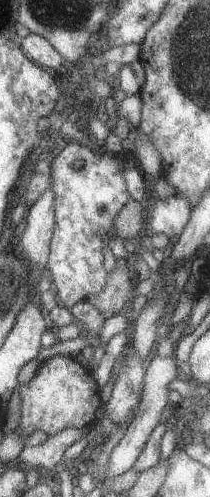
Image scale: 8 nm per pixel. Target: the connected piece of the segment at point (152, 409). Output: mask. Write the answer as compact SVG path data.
M157 355L153 359L151 365L147 365L146 378L144 381L144 392L142 393L141 403L137 407L136 415L126 429L123 439L119 441L116 447L112 450L109 457L108 473L106 478L112 478L119 474L131 470L131 467L137 463L139 455L143 453L143 449L147 447L147 441L151 437L151 433L155 431L155 427L161 423L163 417L163 407L167 405L167 392L169 391L170 381L177 377L178 362L175 360L175 355L163 356Z

